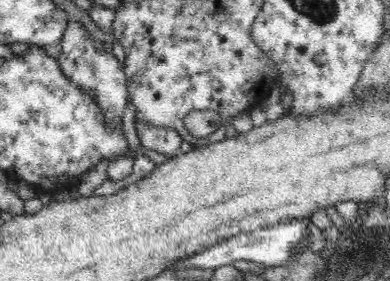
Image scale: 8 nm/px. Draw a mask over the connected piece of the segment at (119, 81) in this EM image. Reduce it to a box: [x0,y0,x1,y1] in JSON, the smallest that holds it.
[57,21,128,127]

